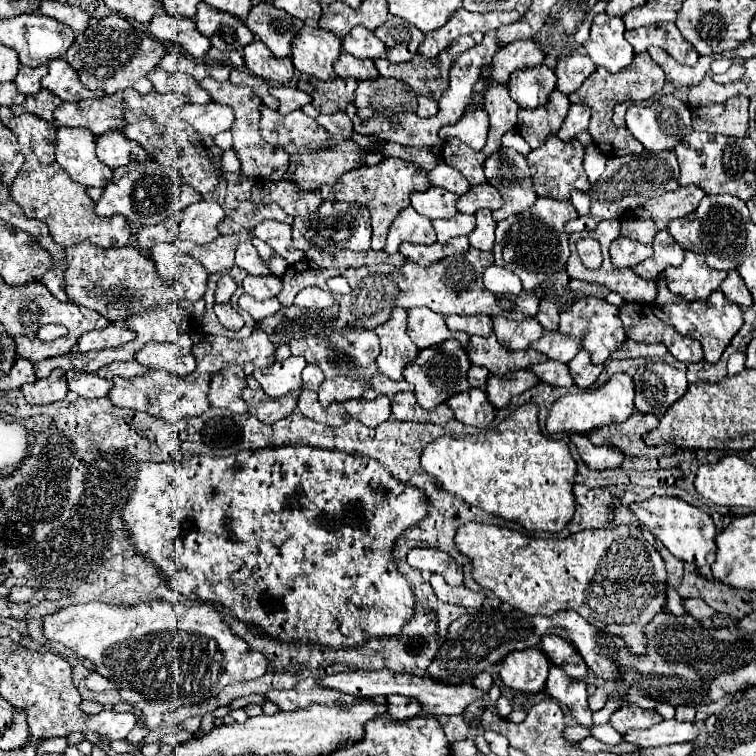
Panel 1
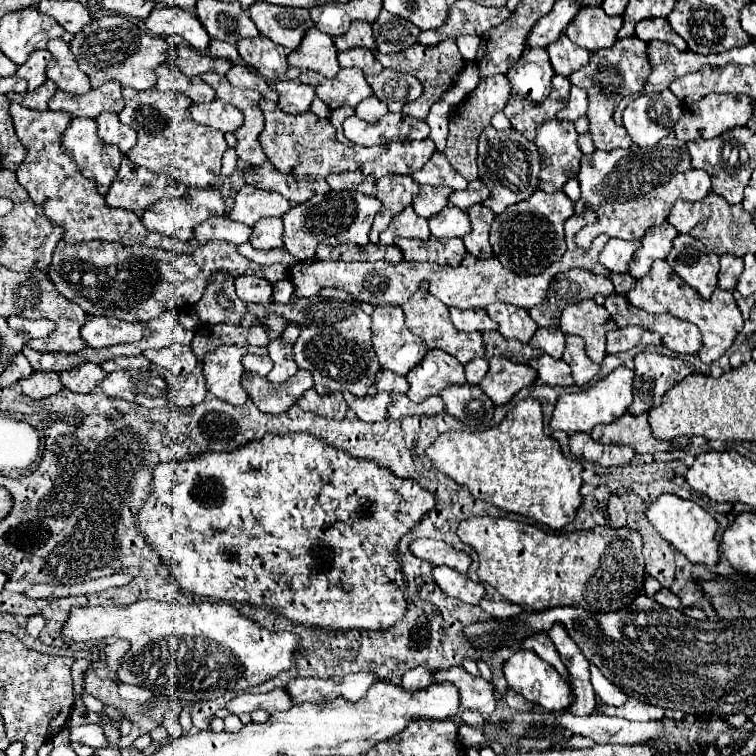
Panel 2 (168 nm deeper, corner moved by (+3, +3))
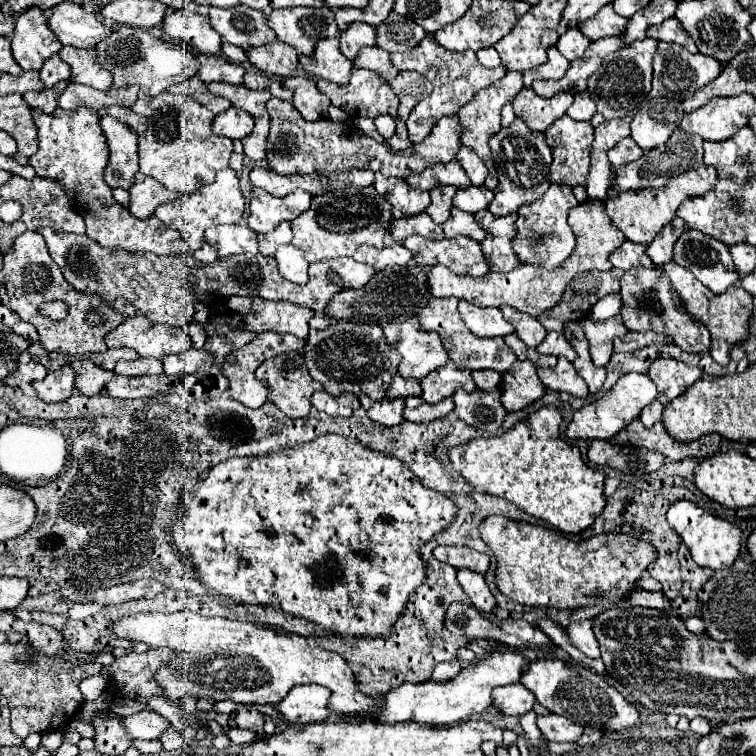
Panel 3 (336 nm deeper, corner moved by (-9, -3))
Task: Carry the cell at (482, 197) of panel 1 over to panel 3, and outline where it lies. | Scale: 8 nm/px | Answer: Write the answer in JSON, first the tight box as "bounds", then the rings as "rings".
{"bounds":[454,187,494,213],"rings":[[[468,187],[468,189],[458,189],[454,197],[454,207],[466,211],[466,213],[478,213],[482,209],[488,209],[492,203],[494,191],[486,187]]]}

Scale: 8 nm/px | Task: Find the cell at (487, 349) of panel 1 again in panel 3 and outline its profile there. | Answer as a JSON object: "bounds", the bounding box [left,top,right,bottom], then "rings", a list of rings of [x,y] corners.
{"bounds":[504,333,528,359],"rings":[[[516,333],[506,335],[504,341],[506,341],[506,345],[508,345],[516,355],[518,355],[518,359],[528,359],[528,347],[520,341],[520,337],[518,337]]]}

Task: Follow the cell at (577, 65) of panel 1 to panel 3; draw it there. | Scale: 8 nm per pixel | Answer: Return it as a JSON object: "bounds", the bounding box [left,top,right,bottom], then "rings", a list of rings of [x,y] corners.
{"bounds":[556,27,590,61],"rings":[[[570,27],[564,35],[560,35],[560,39],[558,39],[558,43],[556,43],[556,49],[558,49],[568,61],[574,61],[574,59],[580,59],[580,57],[586,53],[588,45],[590,45],[588,37],[584,37],[584,35],[580,33],[580,29]]]}

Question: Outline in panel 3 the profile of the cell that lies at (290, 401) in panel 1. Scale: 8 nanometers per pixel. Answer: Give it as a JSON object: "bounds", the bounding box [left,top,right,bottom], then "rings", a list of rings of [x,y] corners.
{"bounds":[256,353,322,419],"rings":[[[284,353],[280,357],[266,359],[258,369],[256,369],[256,379],[268,387],[268,399],[288,417],[298,419],[306,417],[310,411],[310,397],[314,391],[320,391],[322,385],[314,381],[306,369],[304,355],[302,353]]]}

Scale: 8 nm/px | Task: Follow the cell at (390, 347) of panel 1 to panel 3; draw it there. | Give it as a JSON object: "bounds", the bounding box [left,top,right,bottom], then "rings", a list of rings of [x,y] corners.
{"bounds":[384,317,448,381],"rings":[[[416,317],[404,323],[384,325],[384,335],[388,343],[402,355],[398,373],[404,379],[420,381],[448,361],[448,353],[444,351],[440,337],[436,337],[432,331],[422,331]]]}

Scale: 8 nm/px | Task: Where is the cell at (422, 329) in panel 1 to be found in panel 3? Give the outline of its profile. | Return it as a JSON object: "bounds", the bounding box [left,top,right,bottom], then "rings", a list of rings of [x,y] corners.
{"bounds":[418,297,516,371],"rings":[[[432,297],[428,301],[428,305],[420,311],[418,321],[422,325],[424,331],[436,331],[442,339],[444,349],[448,351],[448,357],[466,369],[494,369],[494,371],[508,371],[510,365],[516,361],[516,355],[512,353],[512,349],[508,349],[508,345],[502,341],[502,337],[492,337],[492,339],[480,339],[474,333],[470,333],[470,329],[464,325],[458,309],[458,299],[456,297],[448,297],[448,299],[436,299]]]}

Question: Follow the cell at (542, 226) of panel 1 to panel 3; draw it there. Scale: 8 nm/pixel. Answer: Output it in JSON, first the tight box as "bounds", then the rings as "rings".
{"bounds":[512,183,578,271],"rings":[[[552,183],[550,189],[544,193],[544,197],[540,197],[532,205],[520,207],[516,221],[516,237],[512,239],[512,247],[518,261],[526,265],[536,265],[546,271],[558,269],[576,249],[576,237],[566,221],[568,211],[574,209],[576,205],[578,201],[572,195],[572,187]]]}

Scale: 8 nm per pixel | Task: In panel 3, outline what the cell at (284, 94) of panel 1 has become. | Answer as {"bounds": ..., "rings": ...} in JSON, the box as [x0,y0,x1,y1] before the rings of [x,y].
{"bounds":[282,77,330,121],"rings":[[[288,77],[282,81],[284,87],[294,91],[294,107],[300,111],[300,115],[308,121],[320,121],[320,117],[328,117],[328,107],[330,101],[324,97],[318,89],[316,83],[308,77]]]}

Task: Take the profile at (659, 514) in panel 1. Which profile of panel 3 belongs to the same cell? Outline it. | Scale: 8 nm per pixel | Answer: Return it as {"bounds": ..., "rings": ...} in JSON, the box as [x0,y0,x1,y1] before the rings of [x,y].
{"bounds":[666,499,742,571],"rings":[[[686,499],[672,503],[666,513],[666,519],[668,519],[670,527],[682,537],[682,541],[690,549],[696,565],[718,571],[718,569],[728,569],[738,559],[742,531],[736,525],[702,511],[698,505],[694,505],[692,501],[686,501]]]}

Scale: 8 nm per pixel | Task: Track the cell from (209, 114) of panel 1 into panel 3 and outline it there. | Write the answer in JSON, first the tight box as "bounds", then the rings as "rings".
{"bounds":[212,107,254,139],"rings":[[[230,107],[224,113],[218,113],[212,121],[212,131],[216,135],[224,135],[228,139],[248,137],[252,127],[254,127],[252,115],[246,111],[238,111],[236,107]]]}

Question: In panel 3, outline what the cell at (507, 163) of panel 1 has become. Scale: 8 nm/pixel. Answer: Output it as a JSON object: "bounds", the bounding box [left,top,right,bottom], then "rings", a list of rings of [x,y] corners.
{"bounds":[488,119,550,215],"rings":[[[522,119],[516,121],[508,129],[500,129],[490,137],[490,149],[494,157],[494,167],[498,171],[498,187],[494,189],[494,201],[488,207],[492,215],[508,215],[516,213],[520,207],[530,205],[540,199],[550,187],[550,147],[544,141],[544,133],[530,131]]]}

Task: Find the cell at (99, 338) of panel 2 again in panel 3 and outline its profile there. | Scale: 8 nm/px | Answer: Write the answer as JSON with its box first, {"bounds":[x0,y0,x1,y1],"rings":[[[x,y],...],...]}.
{"bounds":[106,315,192,357],"rings":[[[144,315],[126,319],[114,331],[106,335],[108,349],[130,347],[140,357],[162,357],[170,353],[180,353],[192,347],[190,335],[184,327],[170,327],[152,323]]]}

